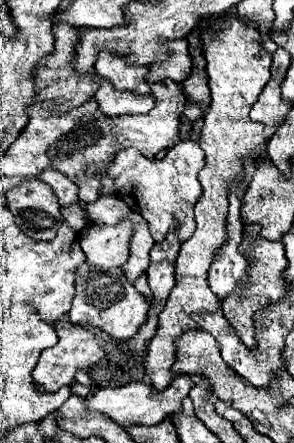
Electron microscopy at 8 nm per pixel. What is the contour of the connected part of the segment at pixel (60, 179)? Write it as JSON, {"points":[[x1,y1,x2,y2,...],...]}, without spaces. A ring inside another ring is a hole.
{"points":[[47,168,45,172,41,172,39,178,53,188,53,192,59,198,59,204,61,206,69,206,75,200,79,202,79,198,77,198,77,186,67,176,63,176,61,172,57,172,53,168]]}

